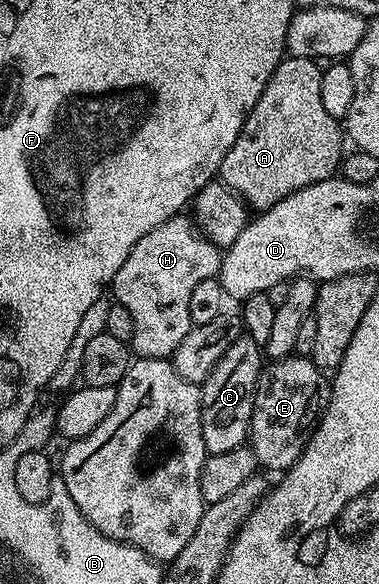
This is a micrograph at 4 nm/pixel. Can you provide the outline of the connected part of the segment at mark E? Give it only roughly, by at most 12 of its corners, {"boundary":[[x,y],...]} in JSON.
{"boundary":[[297,354],[254,386],[248,447],[282,474],[306,448],[331,381]]}

